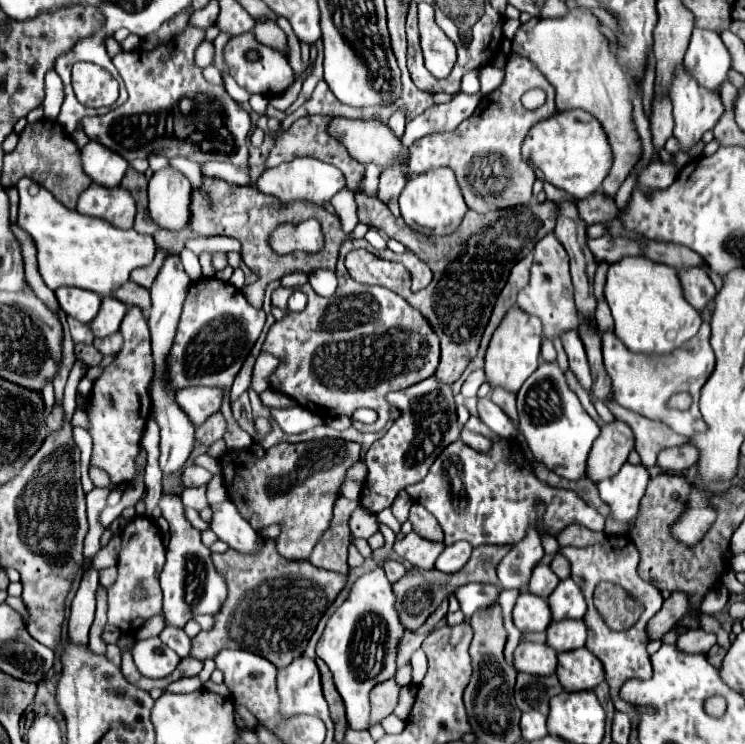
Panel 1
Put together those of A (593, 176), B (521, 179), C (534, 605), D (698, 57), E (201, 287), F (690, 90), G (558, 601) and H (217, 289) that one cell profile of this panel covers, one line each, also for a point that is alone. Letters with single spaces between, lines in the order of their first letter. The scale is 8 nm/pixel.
A
B
C
D
E H
F
G

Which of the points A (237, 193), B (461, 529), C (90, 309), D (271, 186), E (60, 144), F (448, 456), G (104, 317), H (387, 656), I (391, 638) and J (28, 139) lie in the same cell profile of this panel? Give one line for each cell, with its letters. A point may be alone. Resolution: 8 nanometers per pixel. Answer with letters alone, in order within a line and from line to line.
A
B F
C
D
E J
G
H I

